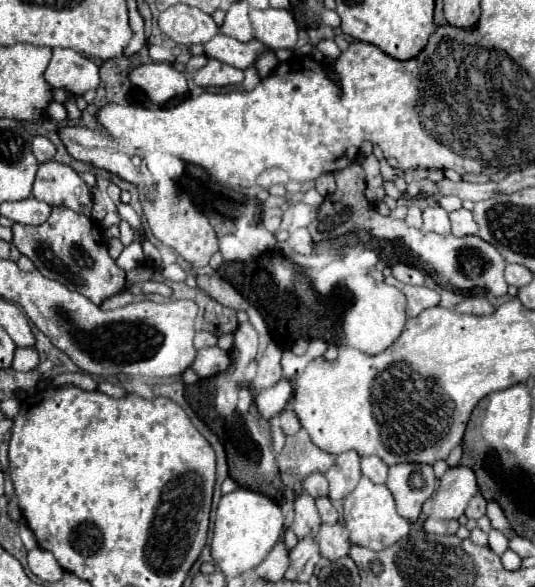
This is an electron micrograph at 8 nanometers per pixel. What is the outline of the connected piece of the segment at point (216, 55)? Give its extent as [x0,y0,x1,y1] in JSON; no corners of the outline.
[203,34,263,70]

